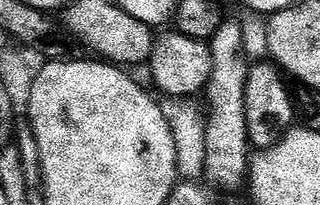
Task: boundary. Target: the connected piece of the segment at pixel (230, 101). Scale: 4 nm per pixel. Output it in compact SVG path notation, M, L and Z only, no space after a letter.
M227 20L220 22L209 44L213 71L210 72L209 83L205 90L210 116L207 115L205 119L205 169L203 175L212 182L209 182L212 186L237 189L242 183L244 186L251 161L244 101L248 71L251 65L245 55L245 37L239 24Z

